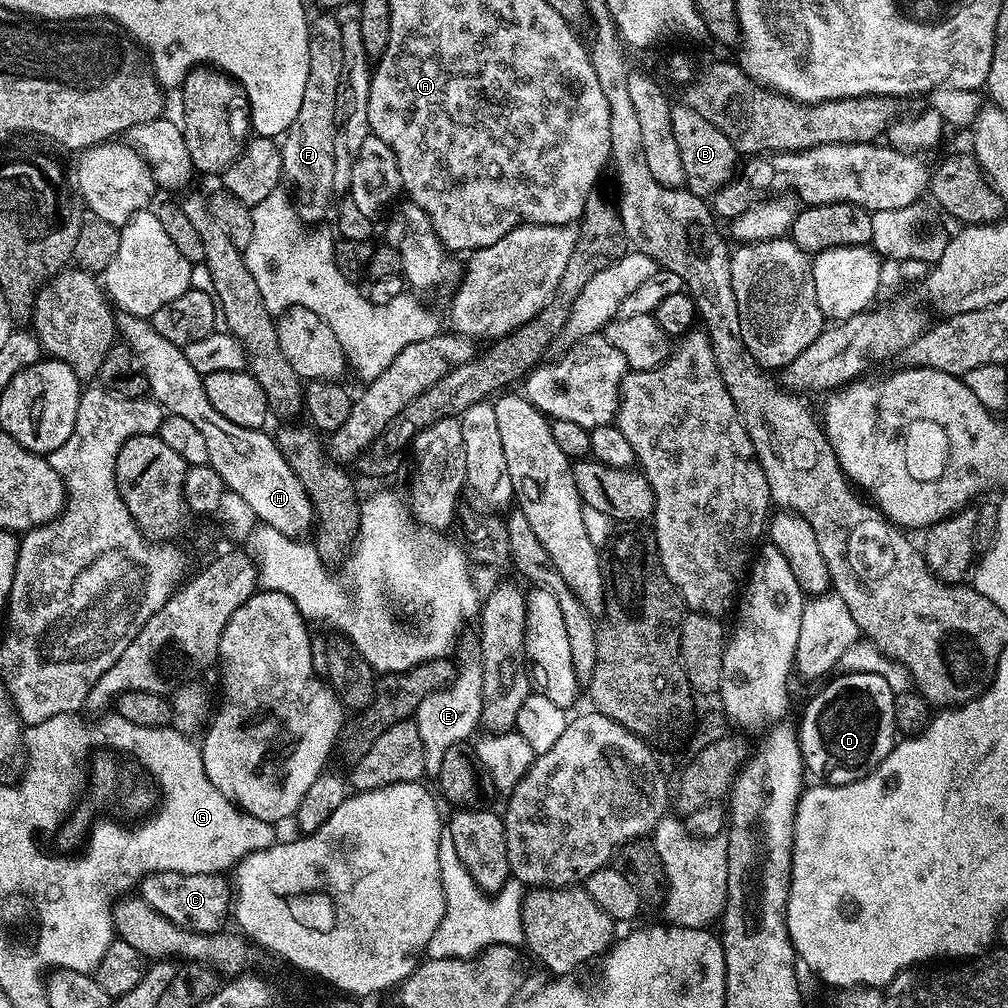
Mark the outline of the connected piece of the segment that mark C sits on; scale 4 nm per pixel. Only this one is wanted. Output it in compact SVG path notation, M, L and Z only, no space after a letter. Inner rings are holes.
M152 872L138 885L138 895L162 918L168 918L191 932L218 932L225 927L234 899L233 889L220 874L182 874L181 872Z

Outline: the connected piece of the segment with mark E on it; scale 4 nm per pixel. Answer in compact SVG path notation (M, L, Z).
M475 655L468 656L456 669L456 677L447 688L422 698L414 717L418 738L424 751L424 770L429 777L436 778L440 773L442 758L450 746L473 739L472 731L481 727L482 714L482 666Z

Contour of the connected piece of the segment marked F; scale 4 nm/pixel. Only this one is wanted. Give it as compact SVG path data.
M313 15L308 21L310 42L310 74L306 78L306 91L302 94L302 107L298 118L282 137L280 157L282 176L292 187L290 200L301 221L320 222L328 212L328 203L334 197L334 134L336 133L336 99L338 82L342 82L342 30L335 15Z

